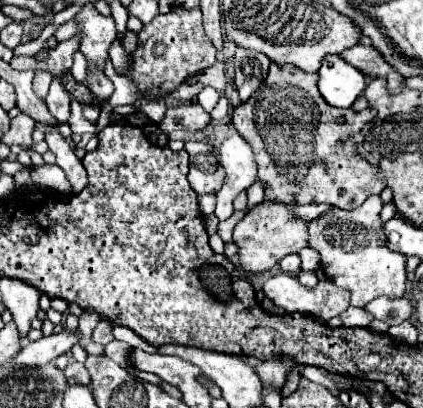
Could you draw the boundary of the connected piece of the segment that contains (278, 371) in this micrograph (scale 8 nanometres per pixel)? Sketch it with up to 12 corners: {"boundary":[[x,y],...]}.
{"boundary":[[274,357],[254,369],[264,385],[282,389],[296,363]]}

